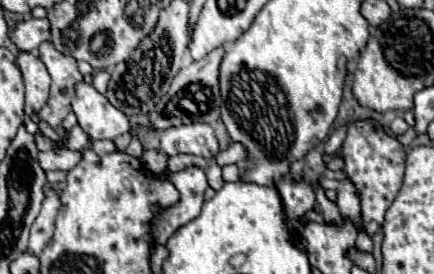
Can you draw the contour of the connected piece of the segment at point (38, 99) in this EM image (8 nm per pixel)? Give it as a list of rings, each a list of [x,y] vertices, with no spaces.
[[[18,52],[16,54],[16,66],[22,72],[24,86],[26,86],[26,114],[36,114],[44,102],[48,100],[50,90],[50,78],[48,70],[44,70],[44,62],[40,62],[38,56],[32,52]]]

